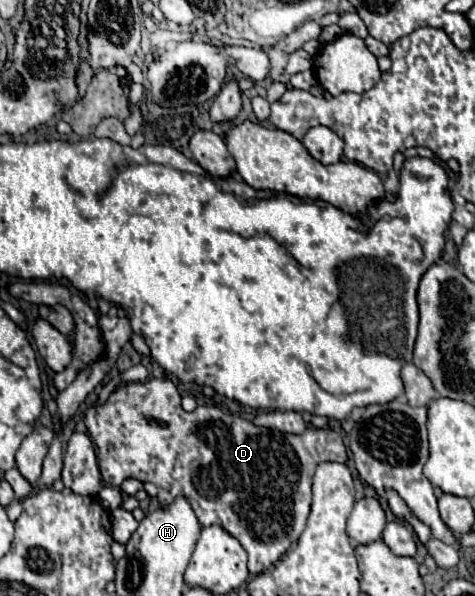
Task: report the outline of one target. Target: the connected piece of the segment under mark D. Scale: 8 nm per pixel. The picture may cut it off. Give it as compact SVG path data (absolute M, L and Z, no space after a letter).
M147 379L145 383L125 383L121 387L117 387L103 405L95 403L87 409L85 413L85 427L87 431L91 433L91 441L93 445L97 447L97 463L99 463L99 471L103 475L103 481L111 487L119 487L123 483L123 479L139 479L139 481L151 481L153 485L157 485L159 489L159 501L161 505L169 505L175 497L183 495L187 497L187 501L191 503L199 523L203 527L207 525L221 525L225 527L241 545L243 549L247 551L249 555L249 571L253 575L259 575L263 571L267 571L275 561L279 561L279 557L299 539L299 535L303 533L305 529L305 523L307 523L307 517L309 517L309 507L311 507L311 479L313 479L313 473L315 473L315 467L323 461L339 461L339 463L345 463L347 461L347 451L345 451L345 445L343 445L343 439L339 433L335 433L331 427L323 427L323 429L317 429L313 425L309 425L305 429L305 433L301 435L287 435L287 433L281 433L281 431L271 431L267 427L259 427L255 425L253 421L247 421L239 415L233 415L233 413L227 413L215 405L199 405L195 411L187 413L183 407L181 407L181 395L177 393L177 387L169 381L169 379Z

